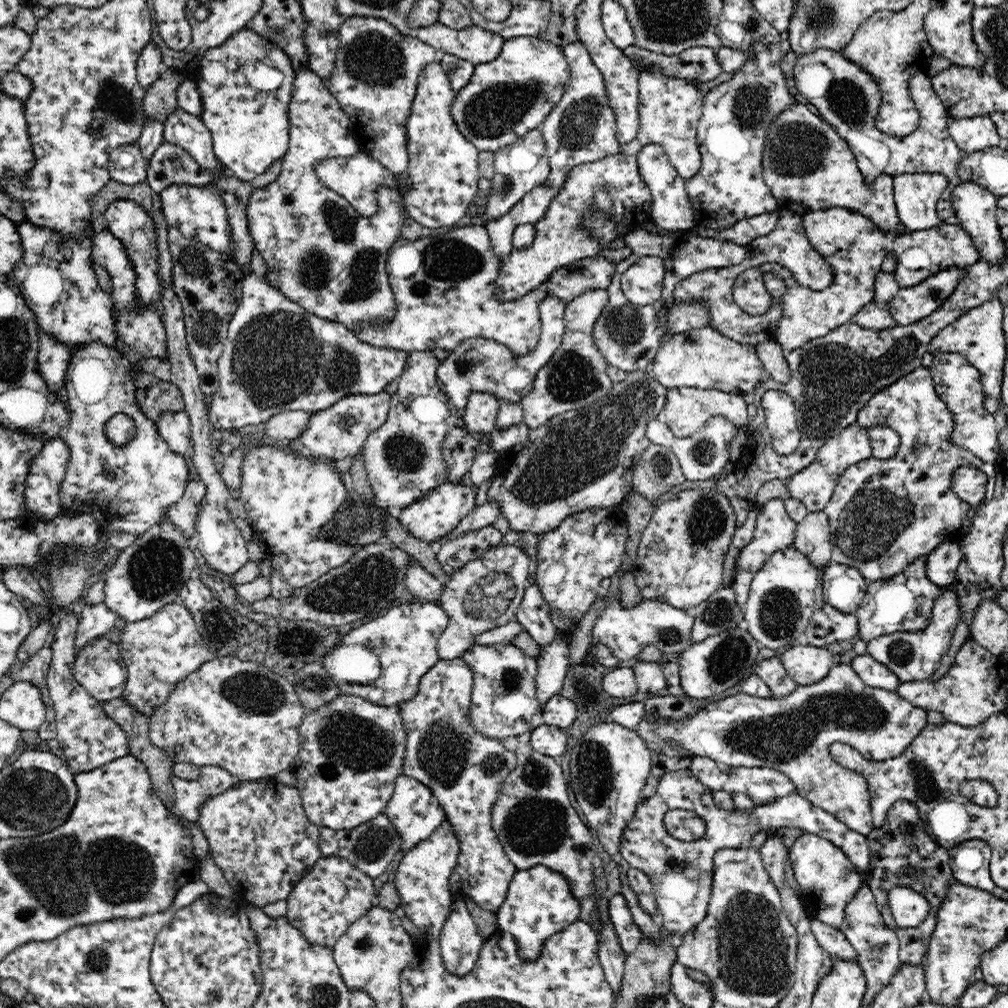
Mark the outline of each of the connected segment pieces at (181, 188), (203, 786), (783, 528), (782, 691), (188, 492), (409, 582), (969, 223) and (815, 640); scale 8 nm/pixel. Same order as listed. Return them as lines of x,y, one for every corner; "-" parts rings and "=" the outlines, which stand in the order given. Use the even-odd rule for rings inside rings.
172,184
162,193
161,211
168,228
176,228
185,238
194,239
212,250
229,254
232,252
232,230
228,211
219,191
213,184
196,187
188,184
=
206,765
200,767
199,780
184,780
172,775
172,786
175,794
174,810
184,820
195,822
200,807
206,799
224,792
232,785
234,778
219,766
=
782,499
768,500
757,515
752,540
739,550
734,571
758,572
774,552
788,548
795,539
797,523
788,516
=
780,658
761,660
755,668
755,675
768,685
771,690
771,698
785,698
785,696
792,694
798,686
783,668
=
189,479
182,498
167,508
168,520
172,521
187,539
196,534
195,522
205,492
206,487
202,481
=
415,559
412,560
410,568
406,570
404,584
407,586
408,592
415,597
423,598
425,602
436,602
440,599
444,587
440,580
426,572
=
972,182
961,183
951,196
951,204
954,207
955,216
974,241
978,255
986,259
988,263
997,265
1005,259
1004,237
1001,236
1000,226
997,224
996,210
998,202
996,196
992,195
986,188
=
824,602
823,607
814,610
804,633
808,645
817,648
826,648
834,642
847,642
851,645
860,638
855,613
844,614
827,602

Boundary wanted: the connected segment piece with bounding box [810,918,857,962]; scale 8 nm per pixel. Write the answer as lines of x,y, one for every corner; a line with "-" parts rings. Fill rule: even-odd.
812,918
810,922
812,922
811,931
814,933
816,940
834,959
850,961
854,959
857,962
857,954
842,928
832,928
830,925
816,920
816,918

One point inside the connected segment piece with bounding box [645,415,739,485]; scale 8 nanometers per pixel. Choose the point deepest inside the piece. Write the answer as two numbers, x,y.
701,456

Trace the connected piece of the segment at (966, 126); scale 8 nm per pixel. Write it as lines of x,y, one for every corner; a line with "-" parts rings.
989,115
956,119
950,117
947,129
958,148
966,155
998,146
1002,140

